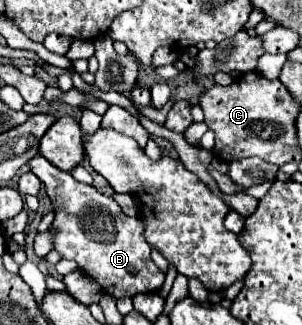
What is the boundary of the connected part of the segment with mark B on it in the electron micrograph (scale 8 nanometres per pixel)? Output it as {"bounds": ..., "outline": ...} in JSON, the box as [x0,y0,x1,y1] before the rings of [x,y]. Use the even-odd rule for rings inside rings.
{"bounds":[28,156,166,298],"outline":[[[36,156],[28,164],[42,184],[46,184],[46,192],[52,198],[52,244],[62,258],[74,260],[82,272],[100,282],[100,288],[106,294],[114,294],[114,298],[160,292],[166,274],[150,258],[150,244],[142,234],[140,218],[122,214],[114,198],[78,182],[70,172],[60,172],[44,156]]]}

